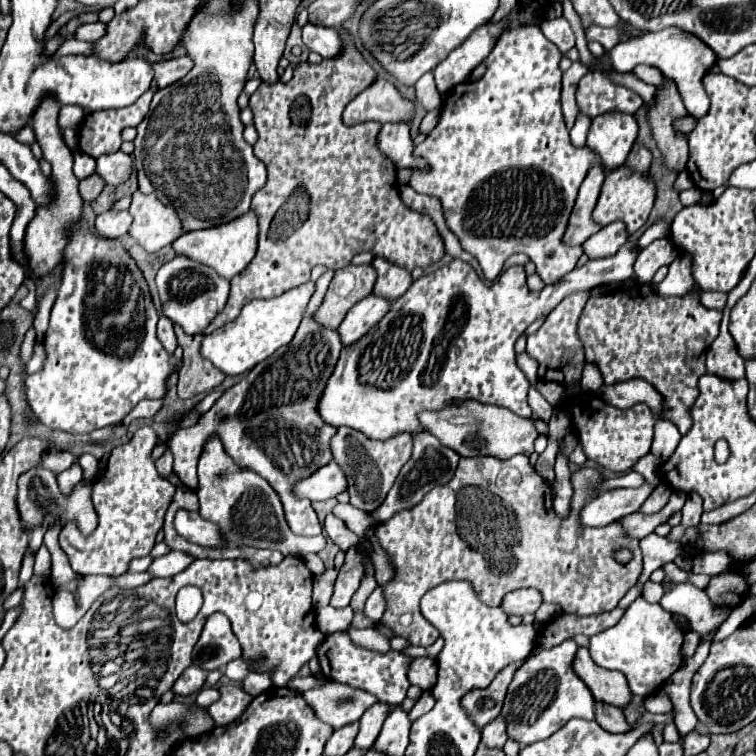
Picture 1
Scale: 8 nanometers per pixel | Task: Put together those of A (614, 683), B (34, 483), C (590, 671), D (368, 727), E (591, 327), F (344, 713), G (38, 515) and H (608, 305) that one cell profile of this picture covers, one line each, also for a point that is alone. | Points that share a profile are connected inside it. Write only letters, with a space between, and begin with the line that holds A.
A C
B G
D
E H
F

